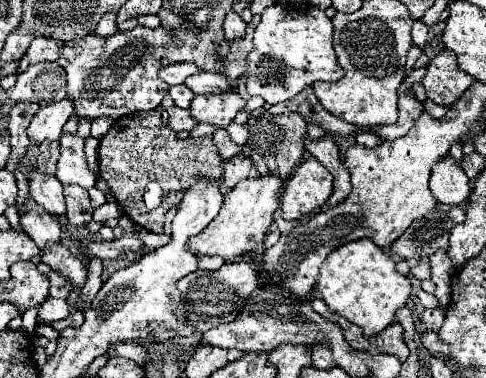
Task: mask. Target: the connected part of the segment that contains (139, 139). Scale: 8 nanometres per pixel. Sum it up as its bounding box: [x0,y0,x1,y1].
[99,110,223,232]

